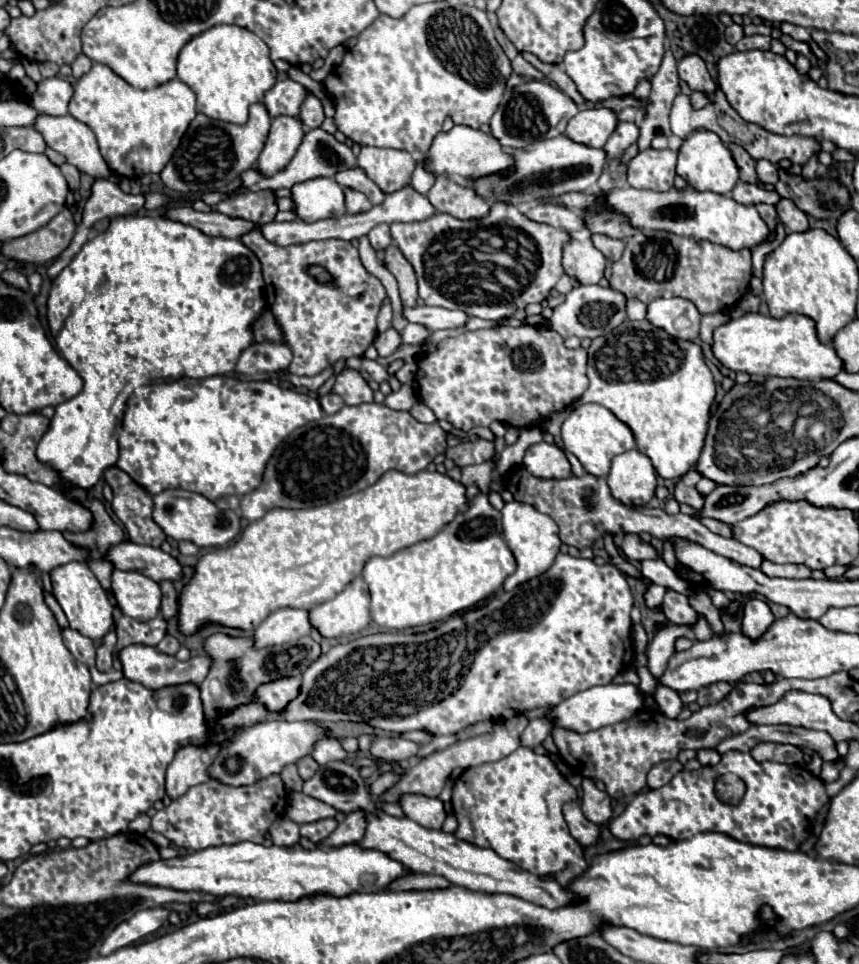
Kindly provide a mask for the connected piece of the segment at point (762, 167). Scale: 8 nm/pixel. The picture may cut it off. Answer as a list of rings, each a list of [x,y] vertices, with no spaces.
[[[758,160],[756,162],[756,174],[758,174],[758,180],[762,184],[776,184],[776,180],[778,180],[776,166],[768,160]]]

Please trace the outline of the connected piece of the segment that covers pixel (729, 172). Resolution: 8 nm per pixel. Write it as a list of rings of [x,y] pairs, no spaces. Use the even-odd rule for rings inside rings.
[[[692,132],[678,152],[676,172],[686,180],[688,186],[696,190],[710,190],[716,194],[728,194],[738,182],[738,166],[730,154],[730,150],[722,144],[722,140],[714,132]]]

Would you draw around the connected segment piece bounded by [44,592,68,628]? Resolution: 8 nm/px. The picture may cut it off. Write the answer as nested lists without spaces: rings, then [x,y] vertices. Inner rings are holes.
[[[44,594],[46,596],[46,602],[48,602],[48,606],[50,606],[50,610],[54,612],[54,616],[56,616],[56,620],[58,620],[58,624],[62,626],[62,628],[68,628],[68,620],[66,620],[66,616],[64,616],[64,612],[62,612],[62,608],[60,608],[60,604],[56,602],[56,598],[52,596],[52,594]]]

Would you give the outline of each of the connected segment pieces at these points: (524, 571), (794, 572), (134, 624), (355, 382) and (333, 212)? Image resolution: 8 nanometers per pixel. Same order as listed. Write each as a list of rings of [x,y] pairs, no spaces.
[[[508,502],[504,508],[502,508],[502,528],[504,528],[504,542],[508,544],[508,548],[512,550],[514,558],[516,558],[516,572],[512,576],[506,578],[504,582],[504,590],[514,590],[518,584],[522,582],[528,582],[540,574],[544,574],[556,554],[560,552],[560,538],[558,538],[558,526],[556,522],[546,516],[546,514],[540,514],[536,508],[528,506],[528,504],[522,504],[522,502]]]
[[[762,560],[760,570],[770,578],[810,578],[810,568],[804,564],[774,564],[770,560]]]
[[[114,606],[114,626],[118,644],[114,650],[114,668],[120,670],[118,654],[122,648],[130,644],[144,644],[144,646],[156,646],[164,634],[166,634],[166,620],[162,616],[156,616],[150,622],[138,622],[130,616],[126,616],[118,606]]]
[[[344,368],[336,374],[336,382],[332,386],[332,392],[338,394],[348,406],[372,402],[372,388],[362,378],[362,374],[352,368]]]
[[[320,178],[308,180],[308,184],[296,184],[296,188],[292,188],[292,194],[296,202],[296,214],[304,222],[342,216],[346,212],[344,190],[334,178]]]

